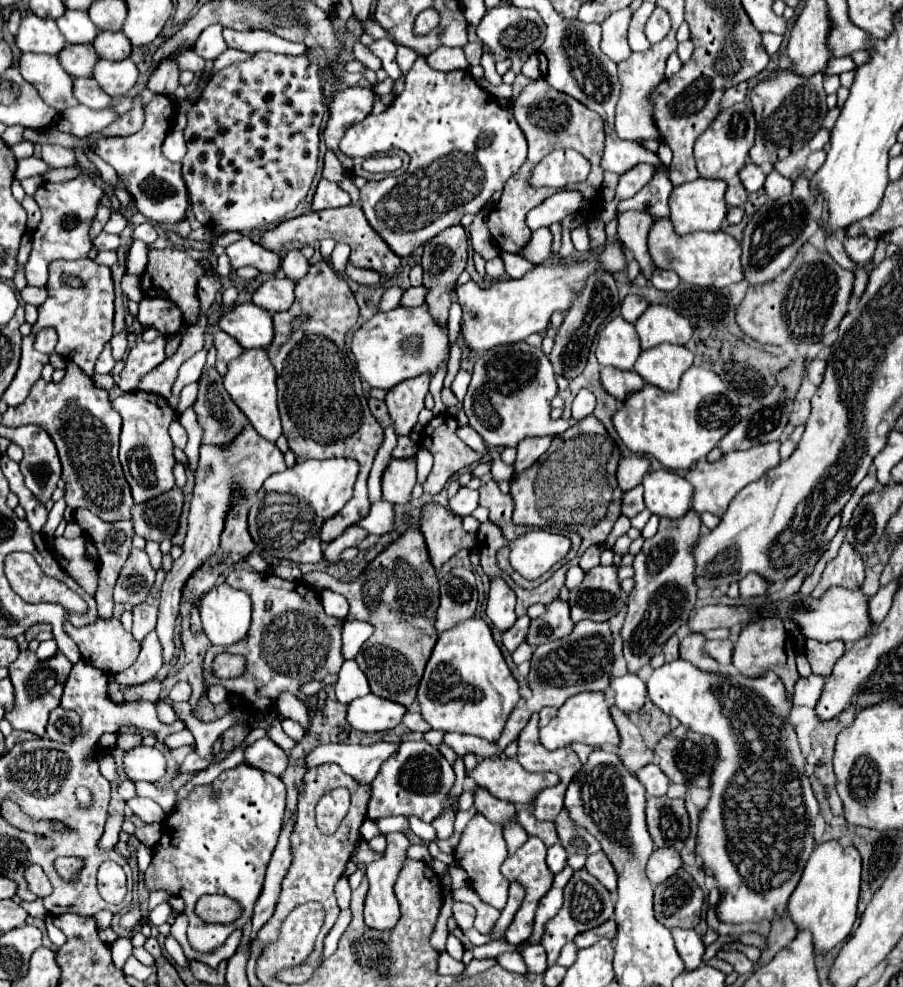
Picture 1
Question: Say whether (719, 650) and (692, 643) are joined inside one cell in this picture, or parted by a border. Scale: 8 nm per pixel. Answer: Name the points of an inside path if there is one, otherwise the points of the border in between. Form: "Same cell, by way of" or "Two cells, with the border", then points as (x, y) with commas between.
Two cells, with the border (707, 640), (706, 644), (703, 646), (704, 651), (712, 659), (715, 659), (719, 663), (721, 669)

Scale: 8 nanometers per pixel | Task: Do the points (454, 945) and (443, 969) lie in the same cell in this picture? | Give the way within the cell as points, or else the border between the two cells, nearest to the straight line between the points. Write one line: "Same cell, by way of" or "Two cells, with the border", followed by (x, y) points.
Two cells, with the border (445, 952), (448, 952), (454, 959), (457, 959), (458, 961), (462, 960)

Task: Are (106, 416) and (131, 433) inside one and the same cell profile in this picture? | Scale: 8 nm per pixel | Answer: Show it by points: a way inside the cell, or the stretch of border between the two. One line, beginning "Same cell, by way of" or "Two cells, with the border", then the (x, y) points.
Two cells, with the border (111, 402), (112, 409), (122, 416), (119, 460), (122, 464), (126, 481), (130, 484), (135, 504)

